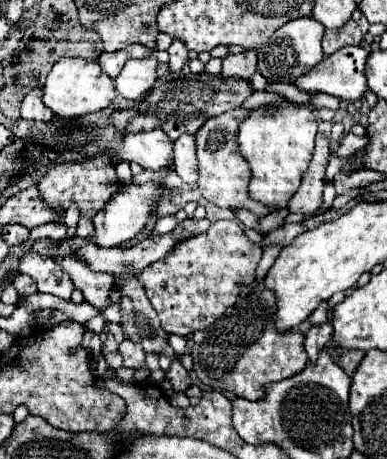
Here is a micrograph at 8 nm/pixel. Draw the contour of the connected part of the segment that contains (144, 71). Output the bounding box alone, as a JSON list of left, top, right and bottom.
[116,59,156,99]

